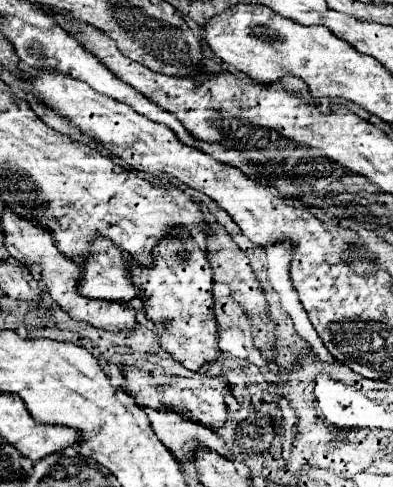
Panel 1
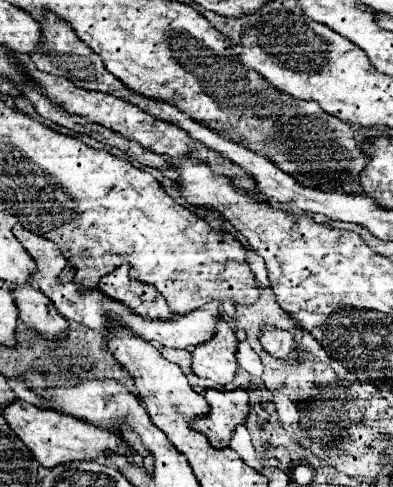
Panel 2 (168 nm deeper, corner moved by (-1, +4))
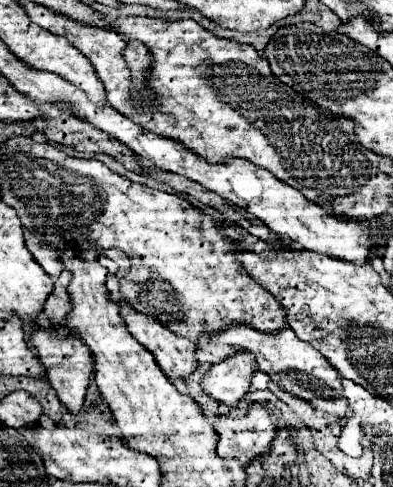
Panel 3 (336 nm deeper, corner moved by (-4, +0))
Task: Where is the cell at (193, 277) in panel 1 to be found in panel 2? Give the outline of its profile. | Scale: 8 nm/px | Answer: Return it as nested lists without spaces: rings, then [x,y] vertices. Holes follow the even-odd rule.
[[[219,317],[213,337],[193,349],[191,371],[199,377],[207,377],[219,385],[225,385],[233,379],[237,371],[235,351],[237,337],[231,331],[229,323],[223,317]]]

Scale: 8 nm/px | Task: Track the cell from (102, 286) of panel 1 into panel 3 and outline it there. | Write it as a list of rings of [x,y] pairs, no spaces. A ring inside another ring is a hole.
[[[126,301],[120,303],[120,309],[122,309],[120,315],[124,317],[128,331],[154,355],[158,367],[164,371],[164,375],[166,375],[172,383],[174,383],[176,379],[186,379],[186,377],[190,377],[190,375],[196,371],[196,367],[198,367],[198,361],[196,361],[196,357],[194,357],[196,343],[192,343],[192,341],[188,341],[188,339],[182,339],[182,337],[176,337],[174,333],[170,333],[170,329],[164,329],[164,325],[160,325],[158,321],[152,321],[152,317],[146,317],[146,315],[134,311],[134,307],[132,307],[130,303],[126,303]]]

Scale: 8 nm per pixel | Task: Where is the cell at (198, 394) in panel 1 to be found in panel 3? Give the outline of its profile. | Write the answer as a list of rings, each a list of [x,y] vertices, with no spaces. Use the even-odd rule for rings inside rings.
[[[254,403],[246,415],[218,417],[218,457],[236,457],[244,467],[254,459],[262,459],[276,437],[276,425],[268,411]]]

